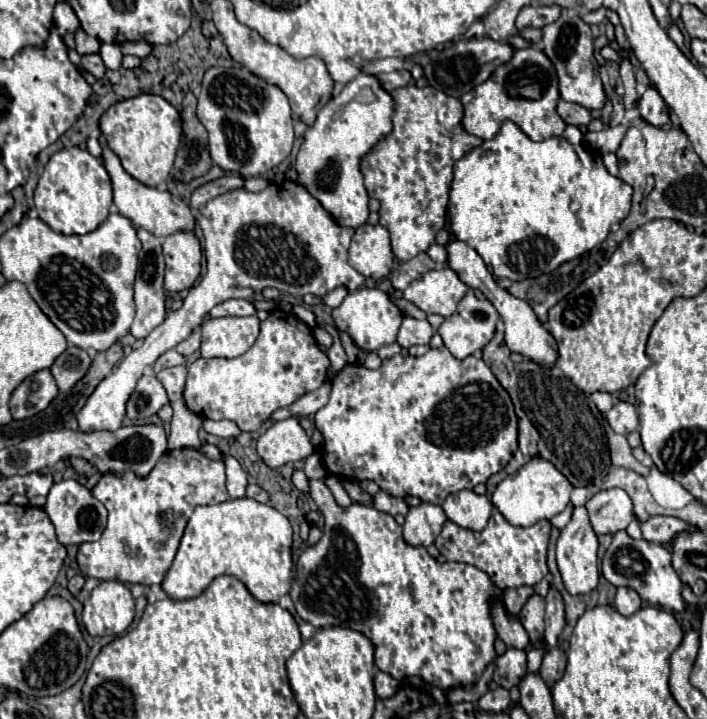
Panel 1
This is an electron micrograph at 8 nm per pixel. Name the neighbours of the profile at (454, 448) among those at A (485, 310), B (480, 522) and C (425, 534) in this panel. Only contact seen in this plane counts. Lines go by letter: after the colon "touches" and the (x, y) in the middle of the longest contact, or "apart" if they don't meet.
A: touches (455, 356)
B: touches (455, 492)
C: touches (432, 502)

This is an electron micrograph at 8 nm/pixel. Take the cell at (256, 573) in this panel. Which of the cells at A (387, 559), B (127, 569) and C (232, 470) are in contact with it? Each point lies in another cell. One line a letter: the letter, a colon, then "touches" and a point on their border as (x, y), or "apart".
A: touches (292, 577)
B: touches (183, 531)
C: touches (236, 497)

